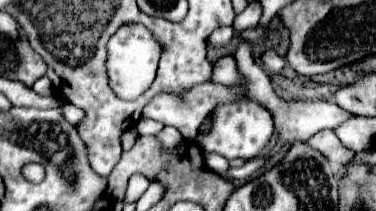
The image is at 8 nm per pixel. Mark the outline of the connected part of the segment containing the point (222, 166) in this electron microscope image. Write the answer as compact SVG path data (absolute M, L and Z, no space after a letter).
M204 153L204 163L205 165L220 174L226 179L231 179L227 175L227 170L229 168L228 160L216 153Z

